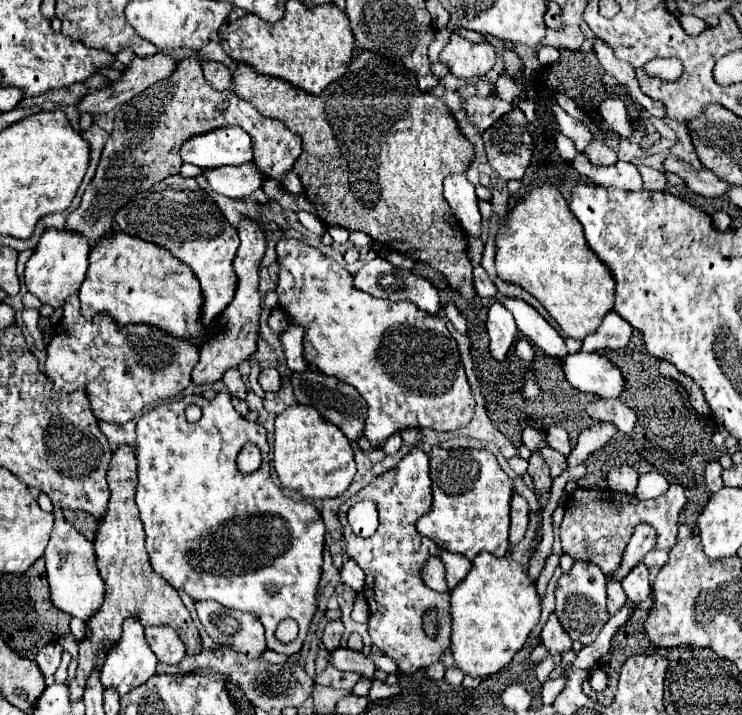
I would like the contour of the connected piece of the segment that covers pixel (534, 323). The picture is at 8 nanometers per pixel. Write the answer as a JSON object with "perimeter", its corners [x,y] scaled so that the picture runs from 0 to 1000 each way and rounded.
{"perimeter":[[[682,417],[682,431],[693,439],[698,462],[712,470],[739,498],[760,501],[765,495],[760,473],[706,420]]]}

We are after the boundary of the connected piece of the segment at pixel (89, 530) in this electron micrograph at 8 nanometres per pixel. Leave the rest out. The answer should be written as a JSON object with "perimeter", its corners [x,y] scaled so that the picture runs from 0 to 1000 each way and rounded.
{"perimeter":[[[86,713],[86,724],[100,733],[100,738],[113,747],[116,755],[127,755],[129,752],[129,738],[132,738],[132,727],[124,719],[116,719],[111,713]]]}

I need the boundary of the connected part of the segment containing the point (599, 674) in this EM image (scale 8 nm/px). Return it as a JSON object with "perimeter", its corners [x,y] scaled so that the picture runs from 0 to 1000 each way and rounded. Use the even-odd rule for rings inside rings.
{"perimeter":[[[798,937],[798,943],[795,943],[795,959],[798,959],[798,965],[801,968],[811,968],[814,962],[817,962],[817,943],[814,943],[814,937]]]}

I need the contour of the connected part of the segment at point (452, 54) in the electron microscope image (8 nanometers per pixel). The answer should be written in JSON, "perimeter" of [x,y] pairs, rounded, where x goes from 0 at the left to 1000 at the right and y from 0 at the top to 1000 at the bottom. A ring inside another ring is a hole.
{"perimeter":[[[609,48],[604,64],[593,73],[593,84],[604,90],[617,109],[655,103],[668,90],[668,73],[660,59],[631,59],[620,48]]]}

